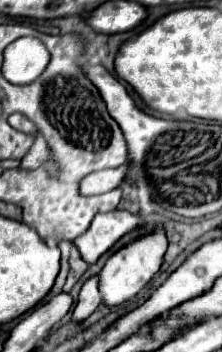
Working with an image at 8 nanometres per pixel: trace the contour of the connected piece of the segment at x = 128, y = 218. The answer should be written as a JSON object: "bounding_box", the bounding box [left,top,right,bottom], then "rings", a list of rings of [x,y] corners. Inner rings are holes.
{"bounding_box":[76,209,142,265],"rings":[[[114,209],[108,213],[98,213],[88,231],[76,239],[76,247],[80,251],[80,257],[92,265],[104,255],[108,249],[114,247],[126,233],[132,233],[134,229],[142,227],[142,219],[130,211]]]}

